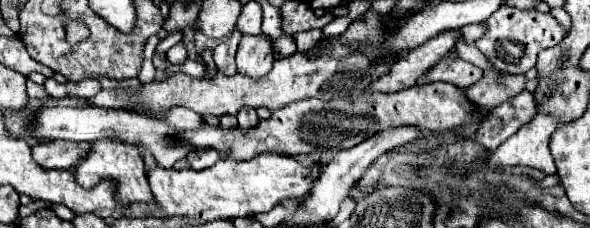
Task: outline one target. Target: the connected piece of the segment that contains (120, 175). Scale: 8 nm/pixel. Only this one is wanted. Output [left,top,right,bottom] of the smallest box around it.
[75,139,153,203]

